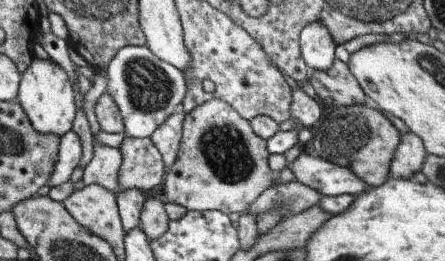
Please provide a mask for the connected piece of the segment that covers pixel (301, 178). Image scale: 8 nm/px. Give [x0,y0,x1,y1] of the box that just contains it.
[288,153,371,196]

